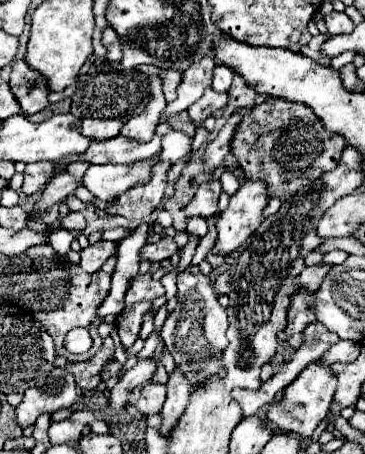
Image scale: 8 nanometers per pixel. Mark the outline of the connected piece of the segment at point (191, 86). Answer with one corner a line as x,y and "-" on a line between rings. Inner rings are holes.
204,58
200,60
200,64
192,64
192,68
188,68
188,72
182,74
182,84
178,86
178,96
174,102
168,102
160,122
166,122
170,116
180,114
182,110
190,108
204,92
204,88
208,88
212,84
212,70
214,70
216,62
212,58

